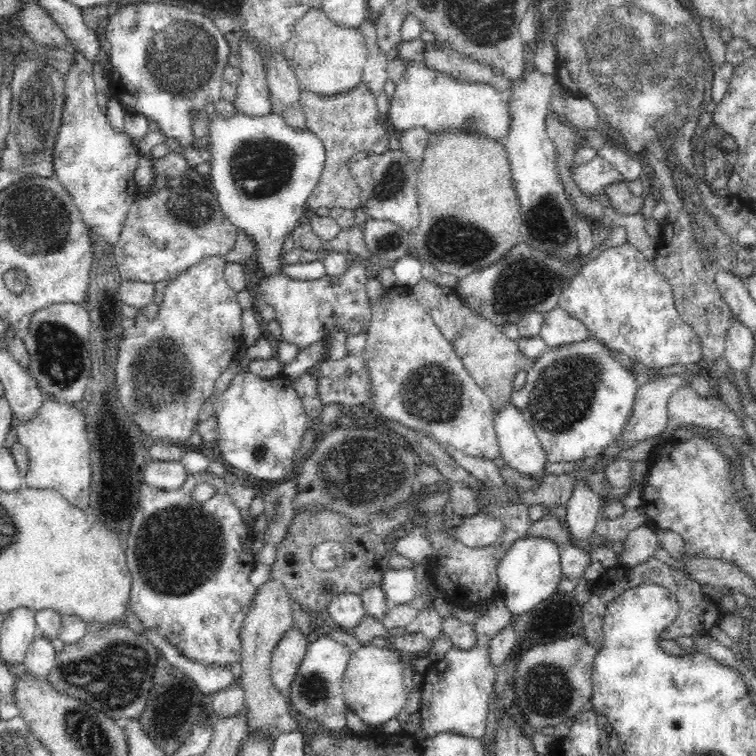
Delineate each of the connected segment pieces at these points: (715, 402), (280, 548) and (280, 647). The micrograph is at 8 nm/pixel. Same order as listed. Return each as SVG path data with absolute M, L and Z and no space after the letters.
M690 385L678 387L667 402L670 426L684 433L689 427L702 426L718 429L724 436L739 436L750 440L742 427L742 421L730 406L718 396L702 397Z
M306 505L292 519L287 537L276 546L277 558L271 566L271 578L284 583L292 608L300 608L300 612L308 612L308 616L312 616L316 612L324 612L330 601L340 593L361 596L372 584L381 584L384 572L390 569L386 541L368 524L356 524L344 512L332 510L326 505Z
M290 626L272 654L271 682L284 697L289 694L296 672L306 654L308 648L306 640L300 629Z

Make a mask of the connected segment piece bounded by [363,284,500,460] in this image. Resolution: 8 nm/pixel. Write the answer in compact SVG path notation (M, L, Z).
M396 284L370 304L370 321L367 329L368 340L365 342L365 349L363 350L363 357L365 360L365 368L368 371L369 380L372 383L372 396L370 407L384 419L394 420L397 423L402 423L405 427L412 428L414 431L425 432L432 440L435 440L442 446L450 445L468 456L479 459L492 459L499 456L499 444L496 438L496 429L494 426L495 411L489 403L489 396L477 386L476 381L470 376L468 369L464 366L462 359L453 350L453 347L448 344L448 340L442 335L438 326L436 326L430 313L425 307L419 303L419 300L414 296L414 293L405 287L400 287Z

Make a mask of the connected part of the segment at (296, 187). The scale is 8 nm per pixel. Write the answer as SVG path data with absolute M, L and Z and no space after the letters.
M217 112L215 118L210 119L209 122L209 133L208 139L209 143L204 146L206 149L210 149L210 176L212 178L210 188L215 193L217 200L219 201L220 207L222 211L224 211L224 215L227 217L229 222L237 229L238 232L244 232L244 235L247 235L249 239L253 241L254 251L258 252L258 266L260 266L260 270L262 270L262 274L268 278L268 276L278 277L278 274L282 272L280 270L280 266L284 266L284 258L282 258L282 252L284 252L284 238L293 232L293 229L298 225L298 220L302 219L302 212L307 212L304 209L304 204L306 204L306 200L310 198L310 193L312 190L316 188L316 184L318 184L318 179L321 175L321 170L325 165L325 150L324 143L322 143L322 139L316 136L316 133L310 131L308 127L303 129L295 129L286 124L286 121L281 117L281 115L274 114L270 112L267 116L258 116L258 117L250 117L244 116L240 112L236 112L232 118L222 118Z

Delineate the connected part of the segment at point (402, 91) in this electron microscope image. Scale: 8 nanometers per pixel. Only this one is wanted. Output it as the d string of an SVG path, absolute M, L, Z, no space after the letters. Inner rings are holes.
M422 60L409 61L402 78L395 84L387 120L392 131L425 128L432 135L447 131L472 131L476 136L504 143L511 130L512 115L508 98L491 84L457 82L440 71L428 68Z

